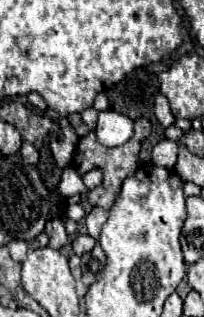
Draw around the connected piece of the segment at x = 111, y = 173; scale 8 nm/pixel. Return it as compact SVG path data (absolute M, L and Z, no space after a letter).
M138 118L134 122L134 136L122 144L122 146L116 146L116 148L108 148L108 146L102 146L98 140L96 140L96 134L94 132L88 132L80 142L78 142L78 148L76 148L76 158L74 158L74 166L78 170L78 174L86 174L88 170L92 168L102 168L104 170L104 184L100 188L94 188L90 190L88 194L88 200L92 206L102 206L102 208L110 208L112 202L116 200L116 194L120 190L120 184L124 178L128 176L134 176L136 170L138 170L138 152L140 152L140 144L144 138L148 138L150 134L150 122L146 118Z

